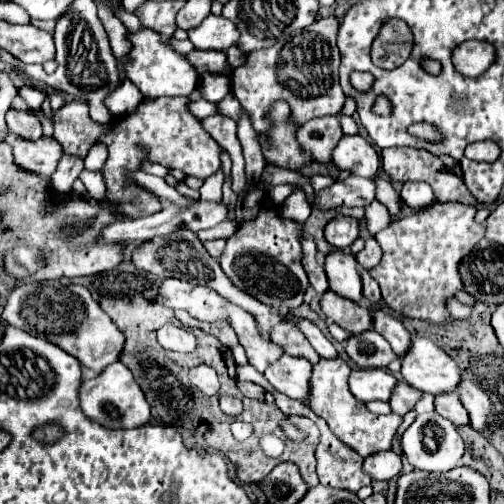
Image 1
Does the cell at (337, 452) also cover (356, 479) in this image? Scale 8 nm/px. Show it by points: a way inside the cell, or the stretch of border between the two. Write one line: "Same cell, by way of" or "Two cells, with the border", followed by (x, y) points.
Same cell, by way of (358, 475)

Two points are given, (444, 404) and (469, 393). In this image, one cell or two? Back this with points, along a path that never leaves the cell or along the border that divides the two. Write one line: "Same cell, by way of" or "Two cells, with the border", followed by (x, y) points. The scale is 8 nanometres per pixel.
Two cells, with the border (457, 391), (458, 396), (460, 397), (460, 402), (462, 402), (464, 408), (466, 408), (466, 410), (468, 411), (469, 425)

